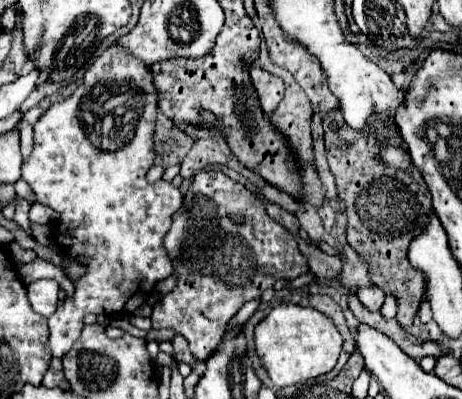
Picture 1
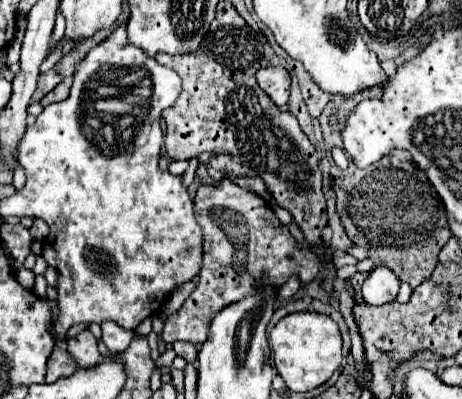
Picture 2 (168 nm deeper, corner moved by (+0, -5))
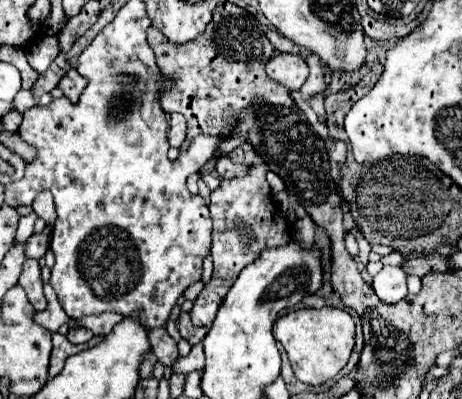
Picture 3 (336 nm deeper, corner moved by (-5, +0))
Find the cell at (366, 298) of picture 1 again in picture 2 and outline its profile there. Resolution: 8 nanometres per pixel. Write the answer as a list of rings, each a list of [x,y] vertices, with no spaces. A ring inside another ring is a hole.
[[[379,266],[363,282],[363,300],[371,306],[383,306],[387,302],[393,302],[399,292],[399,284],[399,278],[391,274],[387,266]]]

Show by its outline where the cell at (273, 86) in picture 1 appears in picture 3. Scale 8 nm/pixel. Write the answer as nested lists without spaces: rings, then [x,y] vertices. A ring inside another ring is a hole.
[[[278,53],[266,63],[266,73],[272,81],[284,85],[286,89],[298,91],[308,77],[308,65],[300,55]]]

